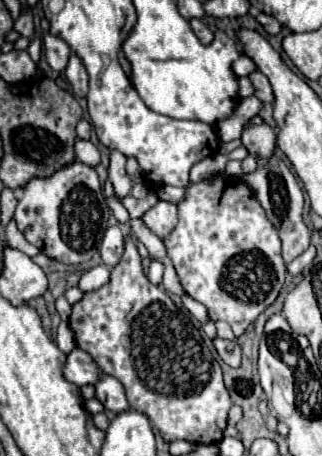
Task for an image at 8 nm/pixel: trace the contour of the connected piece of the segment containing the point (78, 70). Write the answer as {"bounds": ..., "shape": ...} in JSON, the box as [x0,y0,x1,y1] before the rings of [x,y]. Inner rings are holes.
{"bounds":[65,52,89,98],"shape":[[[71,52],[71,56],[69,56],[69,64],[67,64],[67,68],[65,68],[65,76],[67,76],[67,80],[69,80],[69,84],[73,86],[73,92],[75,92],[77,96],[81,96],[81,98],[87,96],[89,76],[87,76],[87,70],[85,70],[81,58],[79,58],[75,52]]]}

